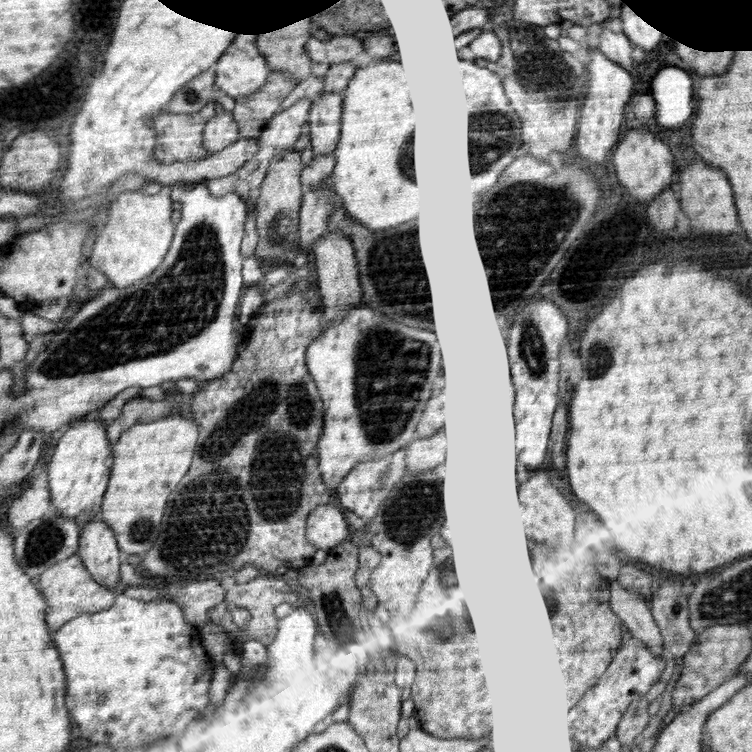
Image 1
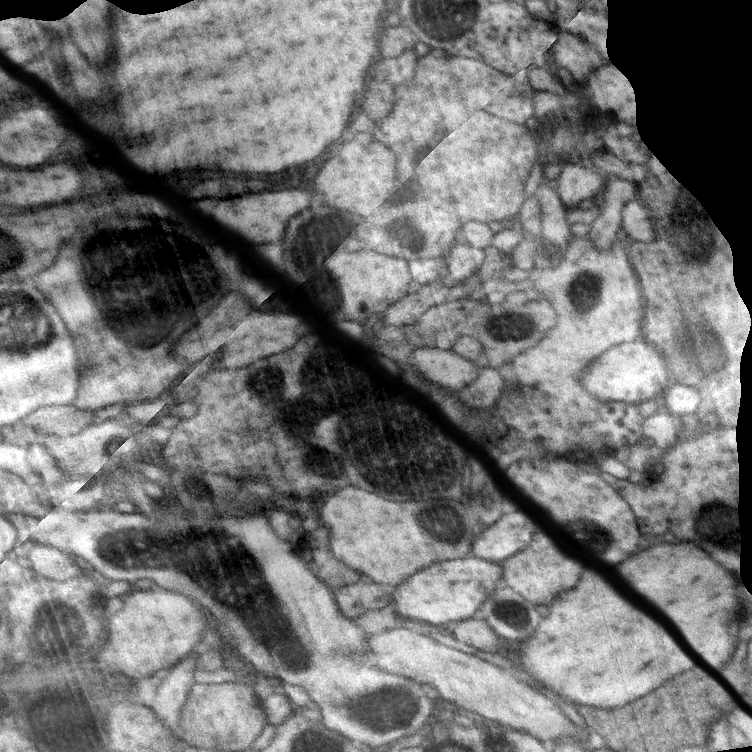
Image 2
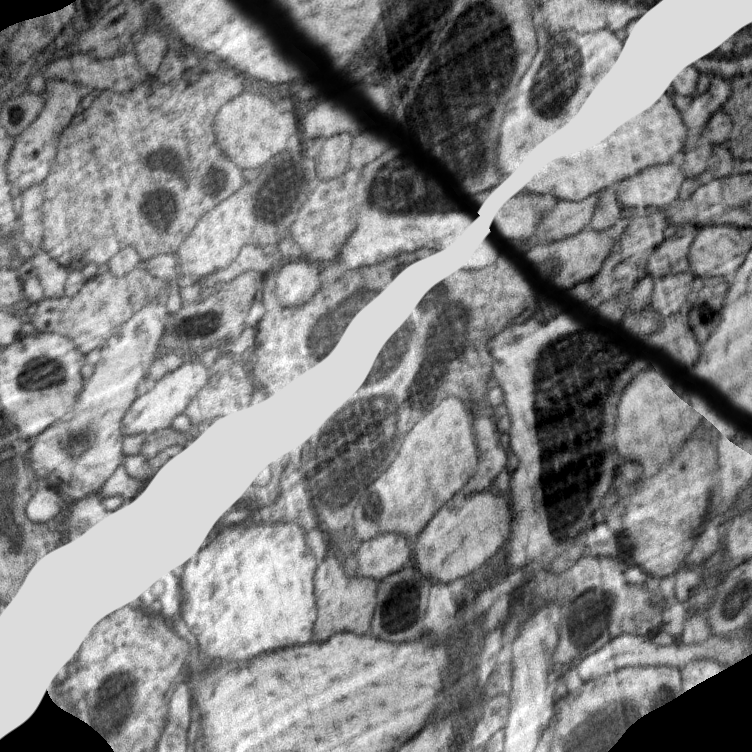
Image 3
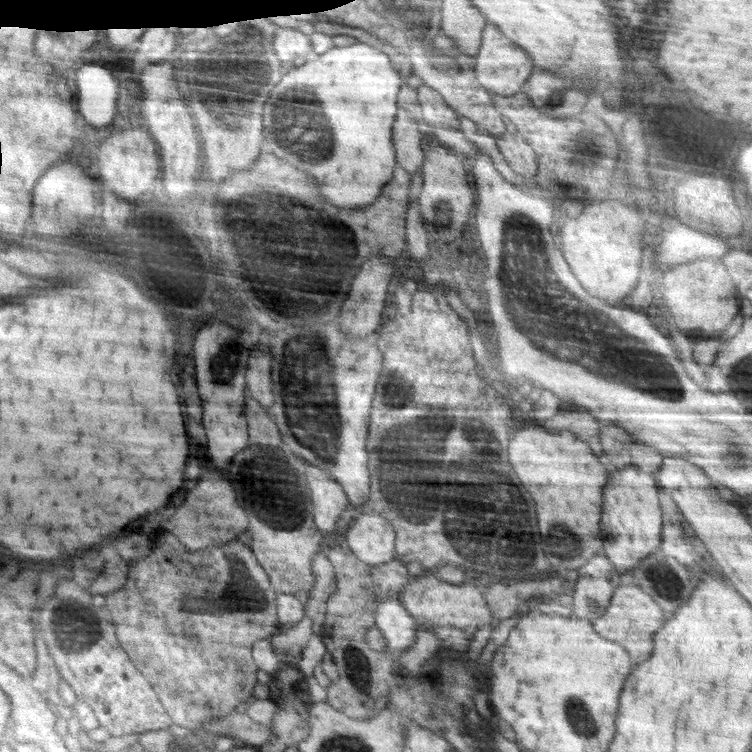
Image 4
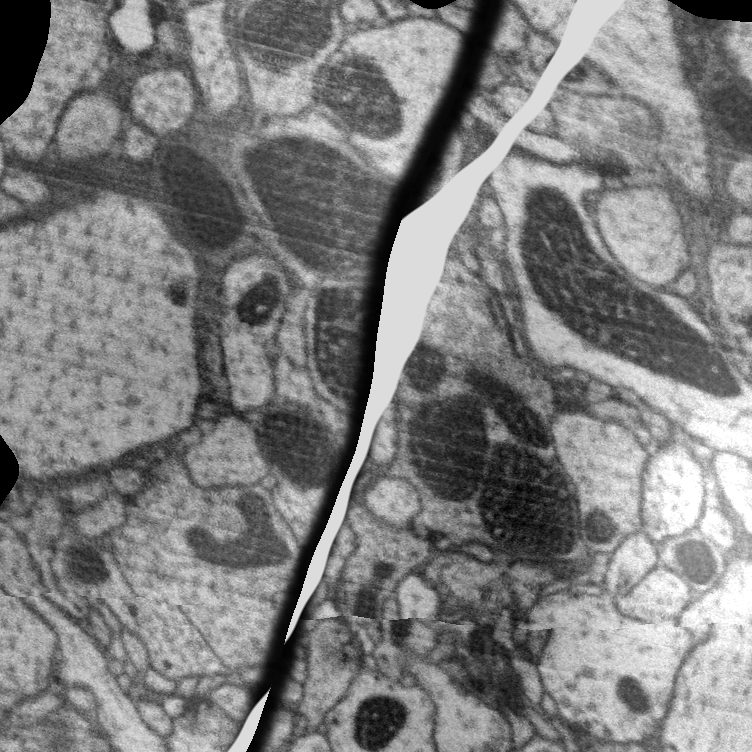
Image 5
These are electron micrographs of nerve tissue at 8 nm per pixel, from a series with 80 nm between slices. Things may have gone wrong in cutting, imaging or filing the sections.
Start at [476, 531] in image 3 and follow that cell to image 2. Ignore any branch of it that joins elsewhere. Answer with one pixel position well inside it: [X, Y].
[444, 594]

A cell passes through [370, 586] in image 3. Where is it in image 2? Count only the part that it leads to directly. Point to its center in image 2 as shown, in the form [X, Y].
[540, 572]

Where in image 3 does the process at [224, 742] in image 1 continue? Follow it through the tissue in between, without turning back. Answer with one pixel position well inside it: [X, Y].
[76, 454]

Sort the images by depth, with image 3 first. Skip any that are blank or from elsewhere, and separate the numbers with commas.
3, 1, 5, 4, 2

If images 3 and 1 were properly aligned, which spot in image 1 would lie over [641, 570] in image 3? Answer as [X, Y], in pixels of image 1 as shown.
[0, 297]

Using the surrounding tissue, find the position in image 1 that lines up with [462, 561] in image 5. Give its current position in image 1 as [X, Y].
[264, 583]

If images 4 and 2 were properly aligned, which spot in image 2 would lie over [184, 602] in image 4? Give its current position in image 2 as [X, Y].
[439, 131]

